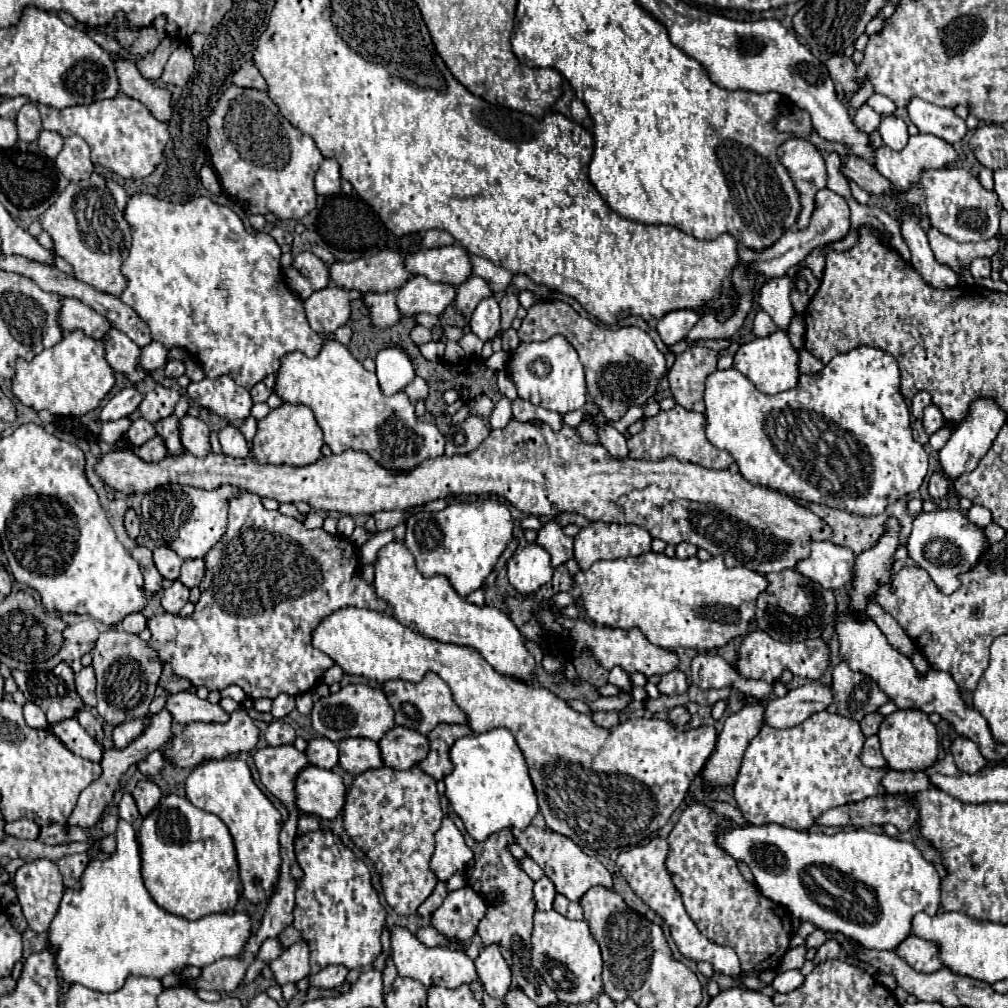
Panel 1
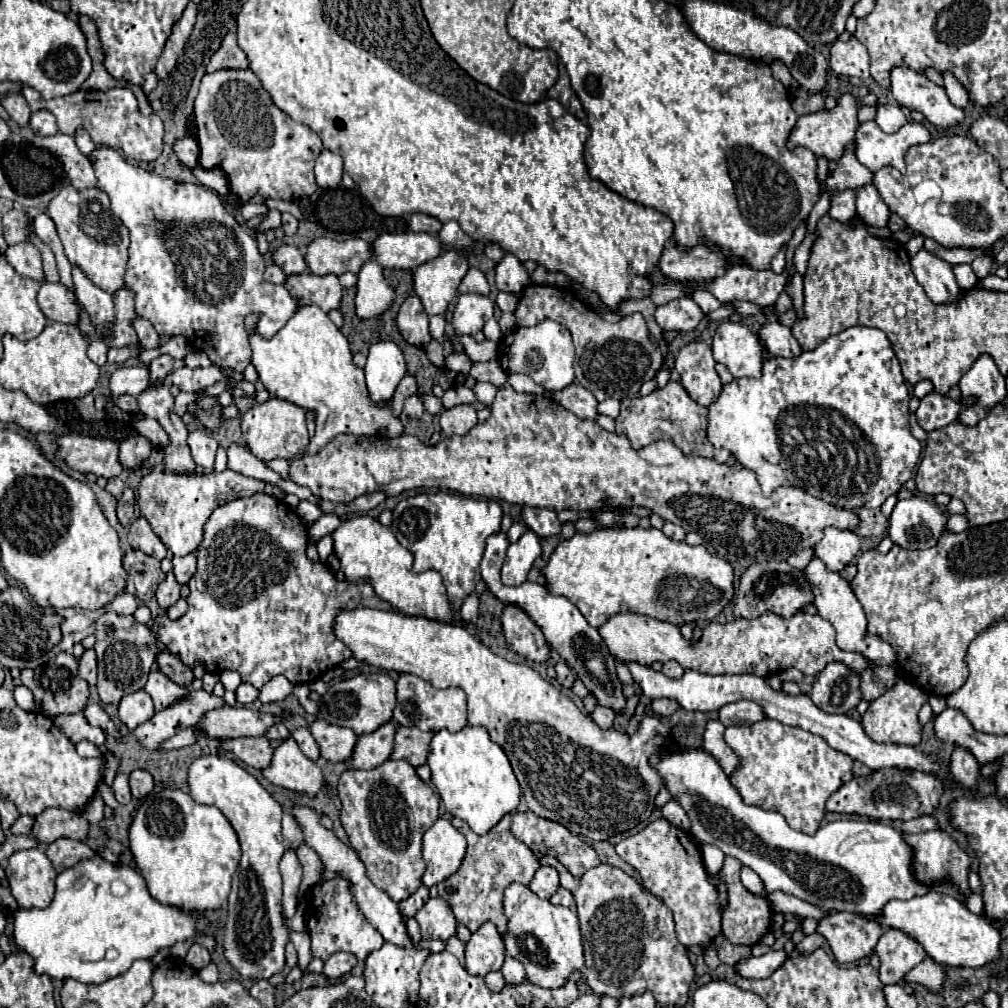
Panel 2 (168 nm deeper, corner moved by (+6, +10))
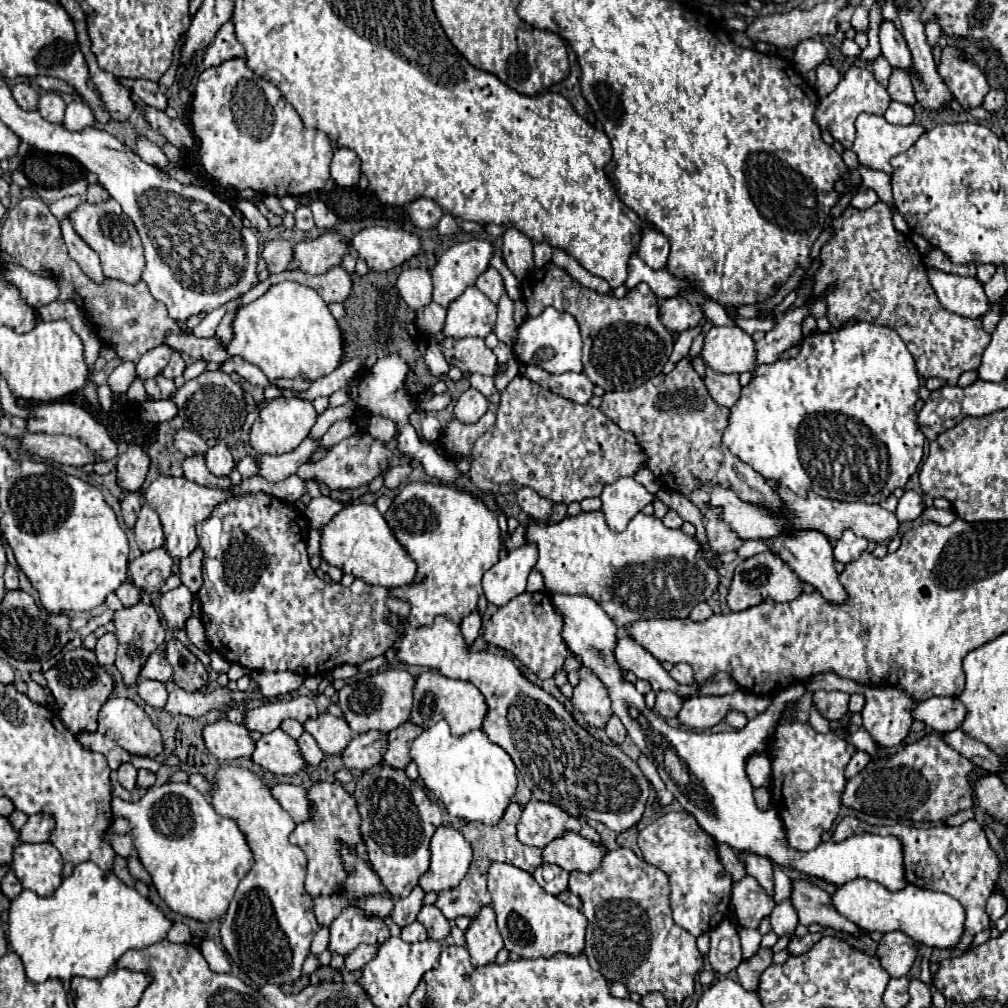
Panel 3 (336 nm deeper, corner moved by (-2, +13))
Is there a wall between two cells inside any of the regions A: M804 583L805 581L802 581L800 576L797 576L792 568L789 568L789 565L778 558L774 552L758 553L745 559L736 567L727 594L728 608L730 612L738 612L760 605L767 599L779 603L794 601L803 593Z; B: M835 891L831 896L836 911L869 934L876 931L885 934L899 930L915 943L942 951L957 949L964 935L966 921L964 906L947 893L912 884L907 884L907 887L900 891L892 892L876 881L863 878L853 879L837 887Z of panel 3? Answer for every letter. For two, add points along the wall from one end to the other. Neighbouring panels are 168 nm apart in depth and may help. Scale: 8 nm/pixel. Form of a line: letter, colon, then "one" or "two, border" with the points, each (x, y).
A: one
B: one

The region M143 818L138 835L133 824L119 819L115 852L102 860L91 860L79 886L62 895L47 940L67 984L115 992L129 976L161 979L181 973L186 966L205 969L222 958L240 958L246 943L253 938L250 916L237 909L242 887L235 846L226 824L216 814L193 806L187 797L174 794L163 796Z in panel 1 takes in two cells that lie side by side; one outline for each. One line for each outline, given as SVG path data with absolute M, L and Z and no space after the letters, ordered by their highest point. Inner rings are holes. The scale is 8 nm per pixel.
M169 794L143 818L138 834L142 850L141 871L146 890L160 908L190 921L210 914L231 913L238 908L242 887L235 846L228 827L216 814L196 808L187 797Z
M121 819L115 831L117 848L102 860L91 860L75 889L62 895L58 913L51 922L48 938L49 949L56 959L57 969L67 984L82 984L90 990L110 993L120 990L129 976L164 978L181 973L186 966L205 969L222 958L240 958L246 943L253 938L252 920L247 912L239 909L231 913L216 913L198 920L185 920L160 908L144 885L142 876L142 850L133 826Z

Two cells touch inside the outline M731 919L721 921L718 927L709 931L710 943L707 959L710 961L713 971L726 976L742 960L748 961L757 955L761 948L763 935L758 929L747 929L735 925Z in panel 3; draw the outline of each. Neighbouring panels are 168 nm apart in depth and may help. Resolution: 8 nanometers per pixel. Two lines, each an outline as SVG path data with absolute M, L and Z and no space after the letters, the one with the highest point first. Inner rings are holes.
M731 919L721 921L718 927L709 931L710 943L707 959L713 971L726 976L742 963L741 941L738 930Z
M736 925L736 928L741 941L742 958L748 961L760 951L763 935L758 929L747 929L739 925Z

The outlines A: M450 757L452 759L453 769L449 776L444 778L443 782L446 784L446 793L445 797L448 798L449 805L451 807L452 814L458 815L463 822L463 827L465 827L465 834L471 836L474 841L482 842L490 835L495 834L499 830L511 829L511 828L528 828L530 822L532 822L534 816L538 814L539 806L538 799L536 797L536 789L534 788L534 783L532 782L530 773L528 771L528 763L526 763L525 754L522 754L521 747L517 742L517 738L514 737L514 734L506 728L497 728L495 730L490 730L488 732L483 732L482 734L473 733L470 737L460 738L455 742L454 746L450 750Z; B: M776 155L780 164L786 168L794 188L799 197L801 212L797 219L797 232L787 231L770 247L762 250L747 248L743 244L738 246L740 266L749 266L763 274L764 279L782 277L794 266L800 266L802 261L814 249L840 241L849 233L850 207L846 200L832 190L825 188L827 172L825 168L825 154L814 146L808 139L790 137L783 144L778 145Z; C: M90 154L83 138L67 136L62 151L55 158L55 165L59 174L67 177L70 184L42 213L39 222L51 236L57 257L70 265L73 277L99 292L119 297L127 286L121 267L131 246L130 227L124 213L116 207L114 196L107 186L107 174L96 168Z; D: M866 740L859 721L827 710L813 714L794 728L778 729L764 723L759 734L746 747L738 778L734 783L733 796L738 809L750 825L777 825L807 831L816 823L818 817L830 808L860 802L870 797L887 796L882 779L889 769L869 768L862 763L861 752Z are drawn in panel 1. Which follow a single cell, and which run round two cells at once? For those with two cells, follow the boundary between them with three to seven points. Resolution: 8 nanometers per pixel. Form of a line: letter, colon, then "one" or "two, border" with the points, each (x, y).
A: one
B: two, border (824, 188), (813, 198), (807, 226), (799, 229)
C: two, border (96, 169), (87, 177), (77, 181), (70, 181)
D: one

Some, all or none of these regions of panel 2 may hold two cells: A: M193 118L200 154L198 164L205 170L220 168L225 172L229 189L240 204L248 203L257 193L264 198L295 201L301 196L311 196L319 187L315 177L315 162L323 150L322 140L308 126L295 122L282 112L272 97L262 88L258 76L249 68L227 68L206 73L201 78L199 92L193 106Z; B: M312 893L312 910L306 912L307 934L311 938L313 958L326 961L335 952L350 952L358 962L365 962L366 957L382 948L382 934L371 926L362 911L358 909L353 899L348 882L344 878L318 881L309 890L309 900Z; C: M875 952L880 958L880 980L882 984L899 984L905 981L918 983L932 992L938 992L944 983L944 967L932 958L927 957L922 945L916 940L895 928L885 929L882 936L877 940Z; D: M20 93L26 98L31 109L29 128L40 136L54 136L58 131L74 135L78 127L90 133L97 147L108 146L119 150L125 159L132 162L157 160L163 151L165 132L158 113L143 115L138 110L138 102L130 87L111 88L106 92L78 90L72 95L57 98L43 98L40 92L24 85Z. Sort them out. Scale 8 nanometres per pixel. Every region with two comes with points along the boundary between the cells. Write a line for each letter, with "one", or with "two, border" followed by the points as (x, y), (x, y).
A: one
B: one
C: two, border (927, 957), (924, 957), (904, 977), (905, 980)
D: two, border (31, 111), (47, 109), (55, 118), (59, 130)

